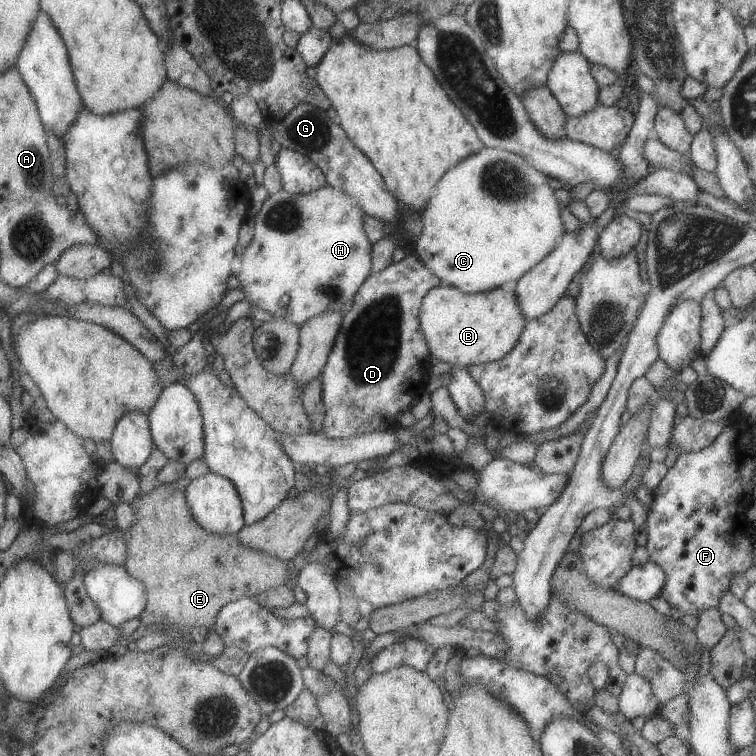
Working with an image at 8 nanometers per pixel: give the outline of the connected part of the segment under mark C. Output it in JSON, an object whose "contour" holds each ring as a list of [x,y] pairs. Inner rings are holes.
{"contour":[[[484,147],[478,154],[468,156],[466,160],[458,162],[454,168],[450,168],[440,179],[436,187],[436,196],[430,198],[428,206],[421,212],[422,232],[416,240],[416,252],[423,263],[434,273],[440,280],[446,280],[450,286],[459,288],[463,293],[486,292],[486,290],[494,290],[494,288],[502,288],[506,282],[517,281],[530,272],[538,262],[542,262],[548,254],[550,254],[562,240],[562,236],[566,234],[566,227],[563,224],[560,210],[562,205],[555,196],[555,190],[548,183],[548,176],[540,170],[536,170],[534,166],[528,164],[522,156],[514,154],[504,149]]]}

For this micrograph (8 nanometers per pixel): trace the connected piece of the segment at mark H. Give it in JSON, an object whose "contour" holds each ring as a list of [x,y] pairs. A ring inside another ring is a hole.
{"contour":[[[330,185],[310,194],[290,194],[282,187],[269,195],[255,216],[254,237],[246,248],[241,248],[237,261],[235,274],[240,281],[238,288],[244,292],[244,301],[299,327],[328,309],[346,310],[362,283],[372,274],[373,244],[364,230],[364,216],[362,208],[352,202],[348,194]]]}

